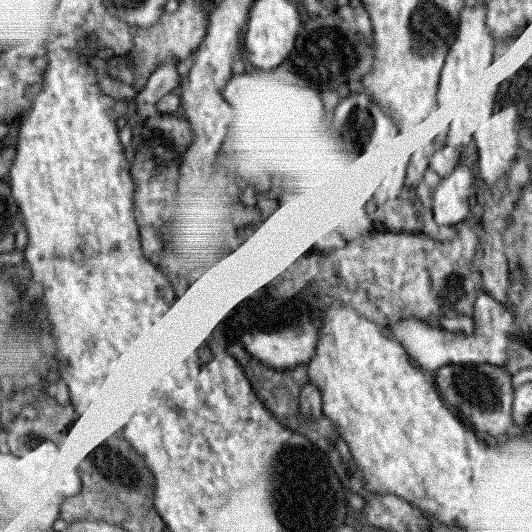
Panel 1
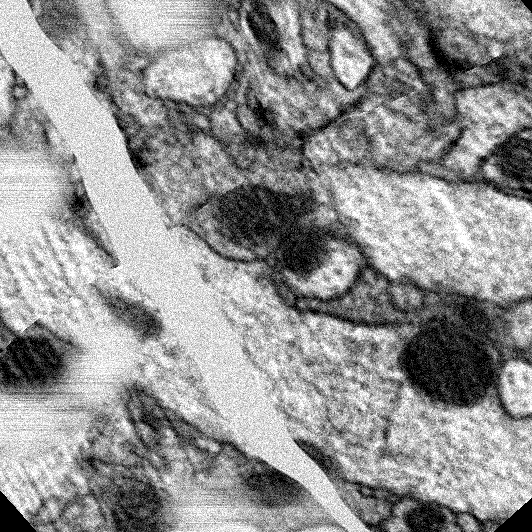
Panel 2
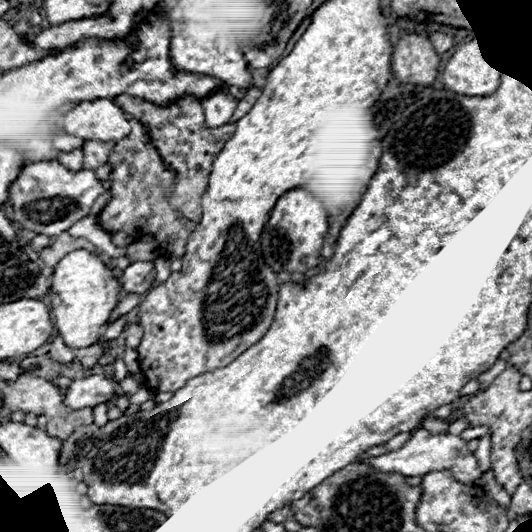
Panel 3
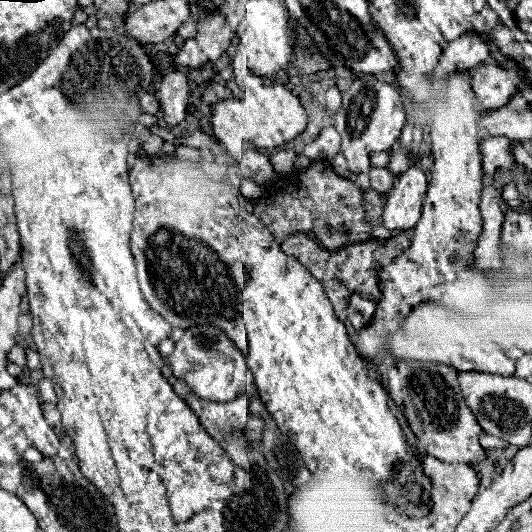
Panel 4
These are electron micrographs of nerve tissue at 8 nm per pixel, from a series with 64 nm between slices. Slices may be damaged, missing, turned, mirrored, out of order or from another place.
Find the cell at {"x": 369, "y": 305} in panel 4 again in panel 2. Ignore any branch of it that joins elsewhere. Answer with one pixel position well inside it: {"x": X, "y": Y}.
{"x": 435, "y": 146}

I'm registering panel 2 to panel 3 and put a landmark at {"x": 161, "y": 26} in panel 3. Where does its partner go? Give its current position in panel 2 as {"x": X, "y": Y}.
{"x": 488, "y": 75}

